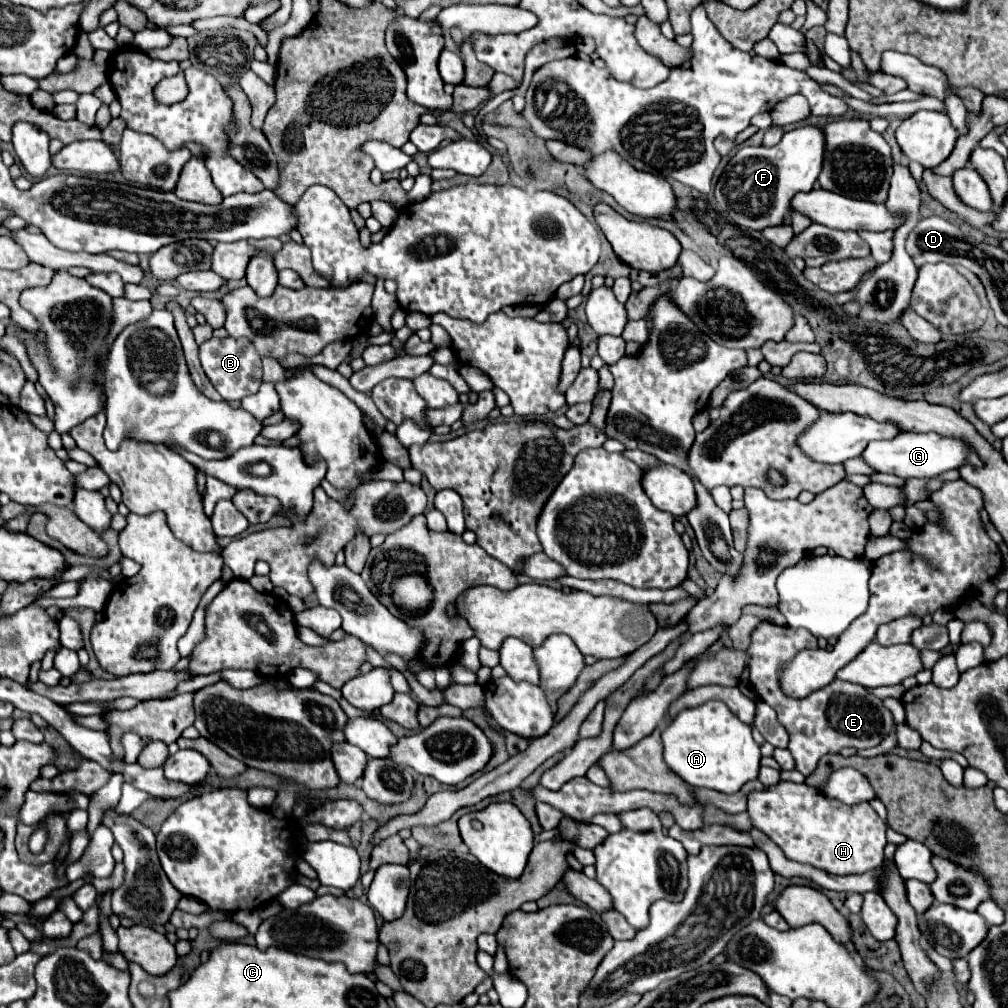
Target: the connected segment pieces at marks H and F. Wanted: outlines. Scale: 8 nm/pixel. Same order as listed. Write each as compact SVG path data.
M778 783L768 787L766 791L754 791L748 797L748 813L750 821L756 829L766 833L788 859L798 863L808 863L812 867L824 869L834 875L850 875L850 873L866 873L870 869L876 869L884 861L884 847L886 847L886 823L876 815L876 811L868 803L860 805L844 805L838 801L830 801L822 797L814 787L808 787L806 783Z
M812 125L788 131L782 137L782 141L774 147L740 147L738 153L724 167L724 173L716 183L716 201L738 227L762 231L766 227L782 225L786 215L792 211L792 197L796 193L808 193L814 181L818 179L822 169L822 157L824 157L824 135L820 127Z

